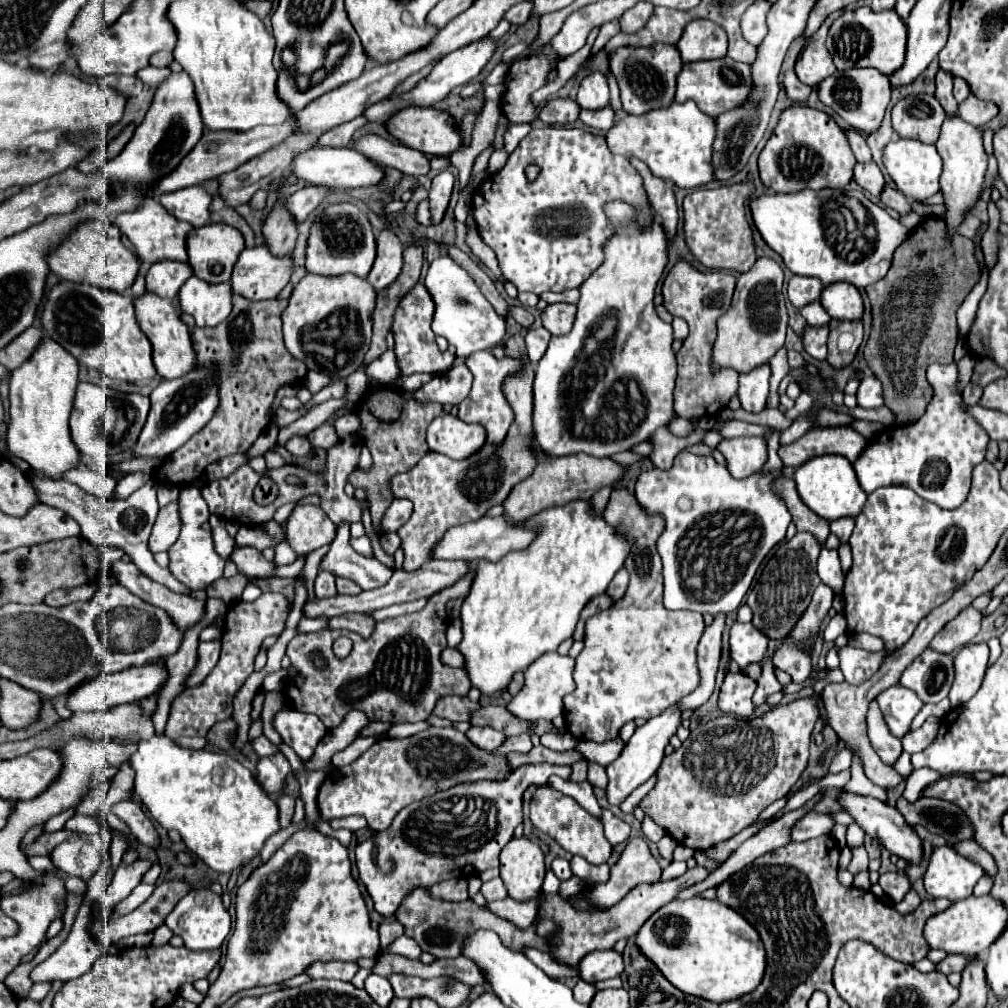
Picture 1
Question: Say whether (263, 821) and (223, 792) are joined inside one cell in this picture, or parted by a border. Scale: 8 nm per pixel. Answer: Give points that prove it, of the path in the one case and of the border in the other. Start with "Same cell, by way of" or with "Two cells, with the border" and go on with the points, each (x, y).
Same cell, by way of (242, 802)

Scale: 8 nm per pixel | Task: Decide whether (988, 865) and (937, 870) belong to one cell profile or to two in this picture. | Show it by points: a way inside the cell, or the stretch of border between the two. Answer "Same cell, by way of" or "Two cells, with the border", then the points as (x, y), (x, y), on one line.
Two cells, with the border (952, 845), (955, 852), (981, 866), (984, 873)

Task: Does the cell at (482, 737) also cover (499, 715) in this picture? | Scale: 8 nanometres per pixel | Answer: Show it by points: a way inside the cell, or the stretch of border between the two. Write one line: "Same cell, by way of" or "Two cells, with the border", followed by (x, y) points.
Two cells, with the border (472, 727), (478, 726), (494, 728), (495, 730), (502, 732), (506, 737)

